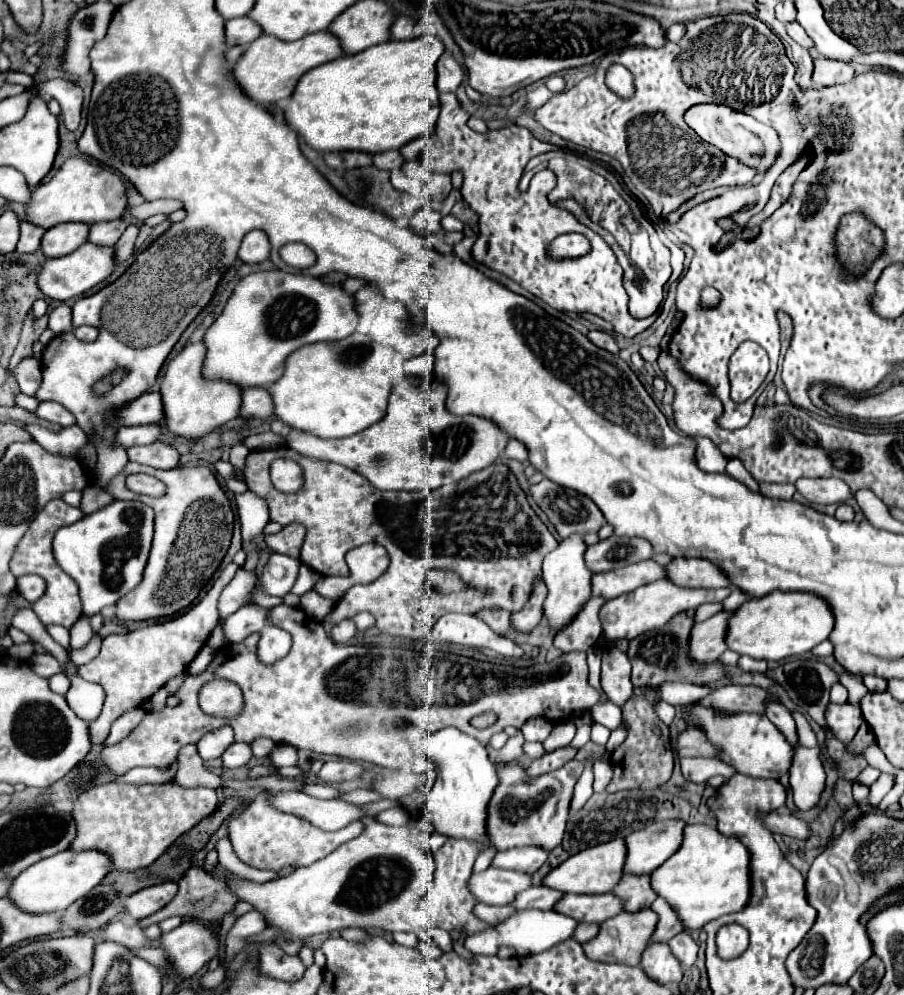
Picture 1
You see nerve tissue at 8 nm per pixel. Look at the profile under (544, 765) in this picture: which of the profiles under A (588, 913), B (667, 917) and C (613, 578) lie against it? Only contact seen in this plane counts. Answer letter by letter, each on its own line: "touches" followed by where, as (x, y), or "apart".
A: apart
B: apart
C: apart

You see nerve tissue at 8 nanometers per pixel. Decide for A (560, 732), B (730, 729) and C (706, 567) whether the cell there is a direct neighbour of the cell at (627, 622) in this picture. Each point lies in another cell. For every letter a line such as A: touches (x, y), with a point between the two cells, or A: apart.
A: apart
B: apart
C: touches (696, 587)

